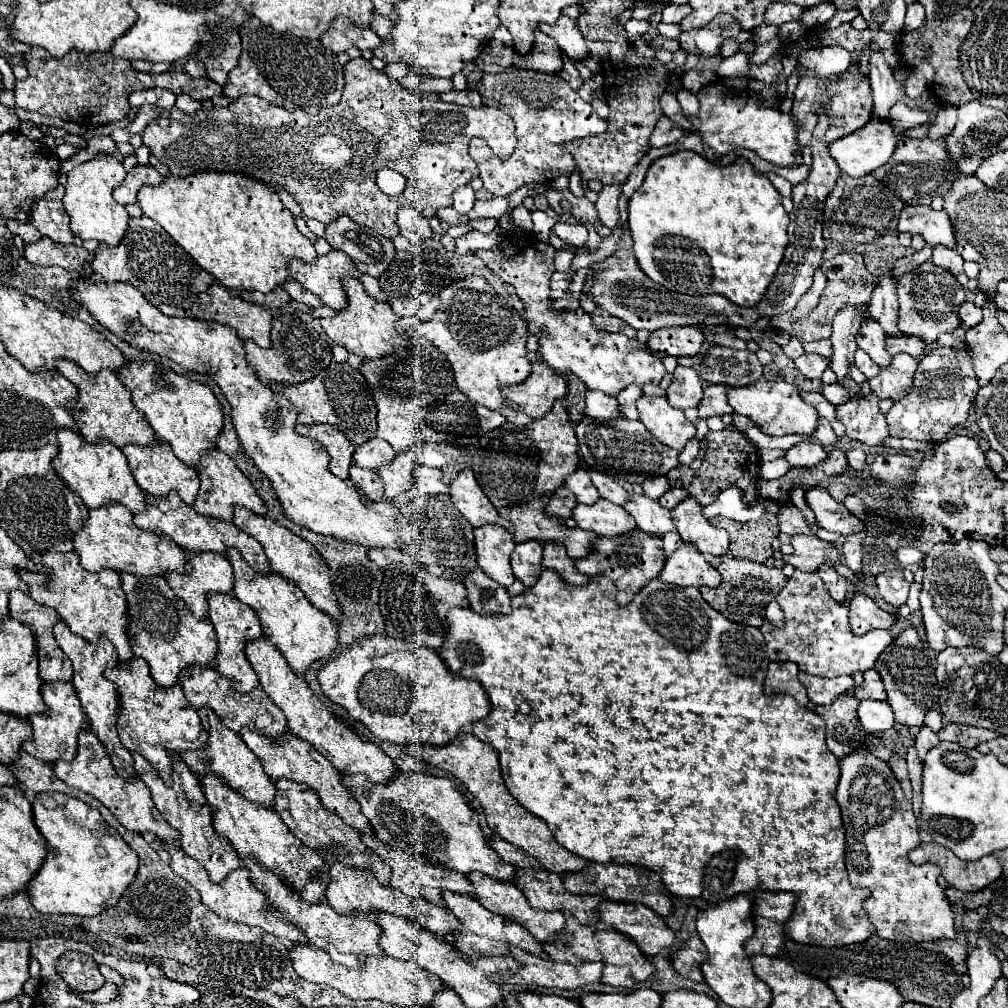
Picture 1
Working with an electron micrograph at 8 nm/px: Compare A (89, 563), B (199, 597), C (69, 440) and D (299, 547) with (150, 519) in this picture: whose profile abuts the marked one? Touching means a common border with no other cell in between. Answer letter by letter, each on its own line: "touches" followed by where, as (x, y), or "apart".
A: touches (155, 533)
B: touches (204, 551)
C: touches (145, 505)
D: touches (256, 540)

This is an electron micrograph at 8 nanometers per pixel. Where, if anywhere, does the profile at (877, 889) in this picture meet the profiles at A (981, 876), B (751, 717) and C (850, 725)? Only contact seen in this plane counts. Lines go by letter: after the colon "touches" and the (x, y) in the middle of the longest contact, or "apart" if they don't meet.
A: touches (922, 864)
B: touches (845, 853)
C: touches (853, 751)

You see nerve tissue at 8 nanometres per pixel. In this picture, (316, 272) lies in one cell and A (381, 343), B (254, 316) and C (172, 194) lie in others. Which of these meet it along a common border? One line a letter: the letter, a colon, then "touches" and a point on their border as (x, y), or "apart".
A: touches (363, 289)
B: apart
C: touches (301, 261)

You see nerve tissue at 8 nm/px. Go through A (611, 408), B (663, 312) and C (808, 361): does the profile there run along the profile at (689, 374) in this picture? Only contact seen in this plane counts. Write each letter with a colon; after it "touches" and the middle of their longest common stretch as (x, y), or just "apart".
A: apart
B: apart
C: apart

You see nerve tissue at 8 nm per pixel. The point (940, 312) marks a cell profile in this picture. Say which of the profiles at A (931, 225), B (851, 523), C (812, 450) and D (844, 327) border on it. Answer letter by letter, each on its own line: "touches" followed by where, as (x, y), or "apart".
A: apart
B: apart
C: apart
D: apart

